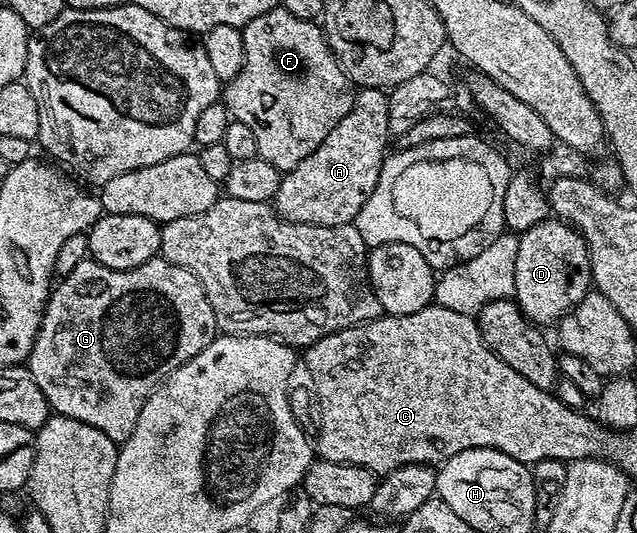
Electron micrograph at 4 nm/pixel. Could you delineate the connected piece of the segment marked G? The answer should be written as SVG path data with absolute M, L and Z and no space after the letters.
M89 256L82 260L82 264L78 264L78 268L74 268L74 272L63 275L51 287L48 303L44 305L44 321L40 323L38 336L34 340L34 348L30 348L26 365L30 376L34 376L34 384L42 388L42 396L46 396L49 407L59 417L82 420L82 424L90 424L90 428L98 428L98 432L106 432L106 436L110 436L112 442L122 444L130 436L130 432L134 432L134 424L138 424L138 412L142 412L142 404L152 395L153 390L182 364L198 356L198 352L202 352L202 348L209 346L217 336L214 308L210 308L210 300L198 276L194 276L194 272L173 262L167 262L165 258L159 256L146 260L146 264L138 264L138 268L129 270L106 268Z

